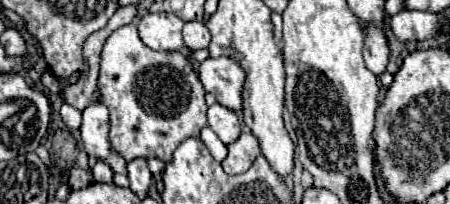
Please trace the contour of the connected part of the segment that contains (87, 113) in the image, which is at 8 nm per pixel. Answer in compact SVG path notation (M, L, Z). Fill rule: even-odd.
M92 101L82 111L82 141L88 155L94 155L108 163L114 173L126 173L126 161L116 157L108 143L108 107L102 101Z

